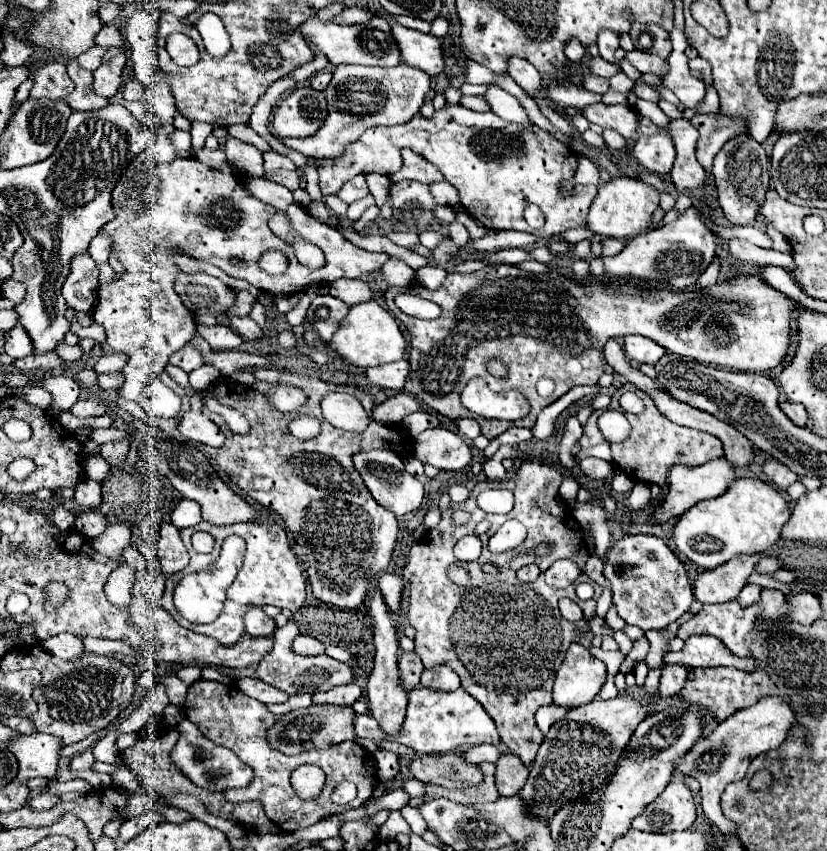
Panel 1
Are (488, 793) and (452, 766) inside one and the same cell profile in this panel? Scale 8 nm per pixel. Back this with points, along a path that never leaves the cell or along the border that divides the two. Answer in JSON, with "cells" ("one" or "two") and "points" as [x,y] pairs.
{"cells":"two","points":[[427,785],[430,784],[442,786],[443,788],[448,788],[451,790],[462,790],[479,785],[482,782],[483,773],[478,769],[477,765]]}

